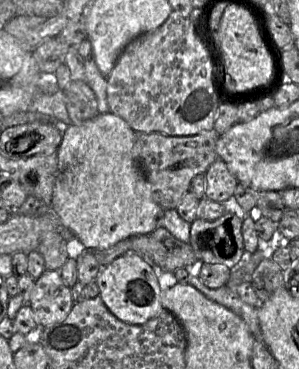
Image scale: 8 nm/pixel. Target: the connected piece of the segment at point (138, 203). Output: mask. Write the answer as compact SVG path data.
M111 112L99 113L92 119L63 127L51 205L63 226L87 250L107 249L127 238L150 234L158 227L164 209L156 201L152 185L134 157L136 135L125 120Z

